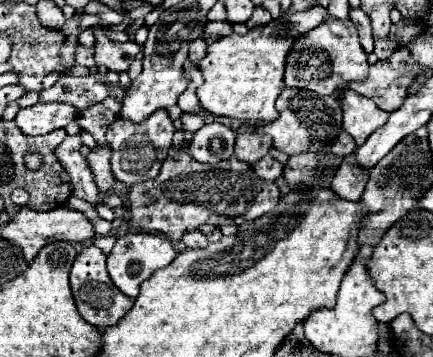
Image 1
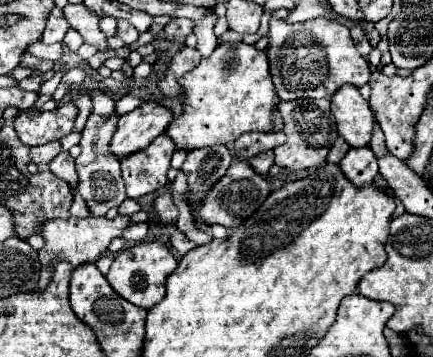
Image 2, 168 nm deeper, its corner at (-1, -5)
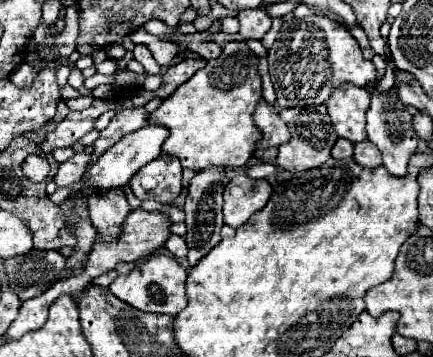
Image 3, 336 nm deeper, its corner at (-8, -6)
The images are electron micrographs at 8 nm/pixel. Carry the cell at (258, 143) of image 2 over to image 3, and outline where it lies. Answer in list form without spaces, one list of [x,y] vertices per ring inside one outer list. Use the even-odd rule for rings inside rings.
[[[264,100],[258,104],[254,112],[254,124],[262,128],[262,139],[256,144],[258,150],[268,146],[282,146],[290,138],[288,126],[280,120],[276,112],[272,112],[272,106],[268,106]]]

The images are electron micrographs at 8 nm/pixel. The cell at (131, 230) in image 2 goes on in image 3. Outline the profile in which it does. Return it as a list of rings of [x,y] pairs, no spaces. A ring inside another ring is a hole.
[[[172,234],[170,238],[168,238],[168,242],[166,242],[166,248],[176,256],[176,258],[180,258],[180,260],[184,260],[186,258],[186,254],[188,254],[188,246],[186,246],[186,240],[182,238],[182,236],[176,236],[176,234]]]

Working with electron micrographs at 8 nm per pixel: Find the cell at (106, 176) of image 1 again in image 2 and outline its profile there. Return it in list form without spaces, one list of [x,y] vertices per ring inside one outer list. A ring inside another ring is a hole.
[[[89,91],[93,99],[93,113],[89,115],[89,121],[85,125],[85,135],[81,137],[81,155],[75,159],[77,165],[77,175],[79,175],[79,185],[77,191],[85,199],[89,211],[93,217],[105,215],[111,207],[119,207],[125,199],[125,185],[121,179],[121,169],[119,161],[111,157],[109,153],[109,141],[117,129],[119,115],[115,113],[115,101],[105,93],[105,91]]]

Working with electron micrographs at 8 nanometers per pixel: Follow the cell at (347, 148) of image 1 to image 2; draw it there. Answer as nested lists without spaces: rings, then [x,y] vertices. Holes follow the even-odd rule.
[[[337,137],[337,141],[333,143],[333,147],[331,147],[329,155],[327,155],[327,161],[329,161],[329,163],[339,163],[339,161],[345,157],[347,151],[349,151],[349,145],[347,145],[341,137]]]

